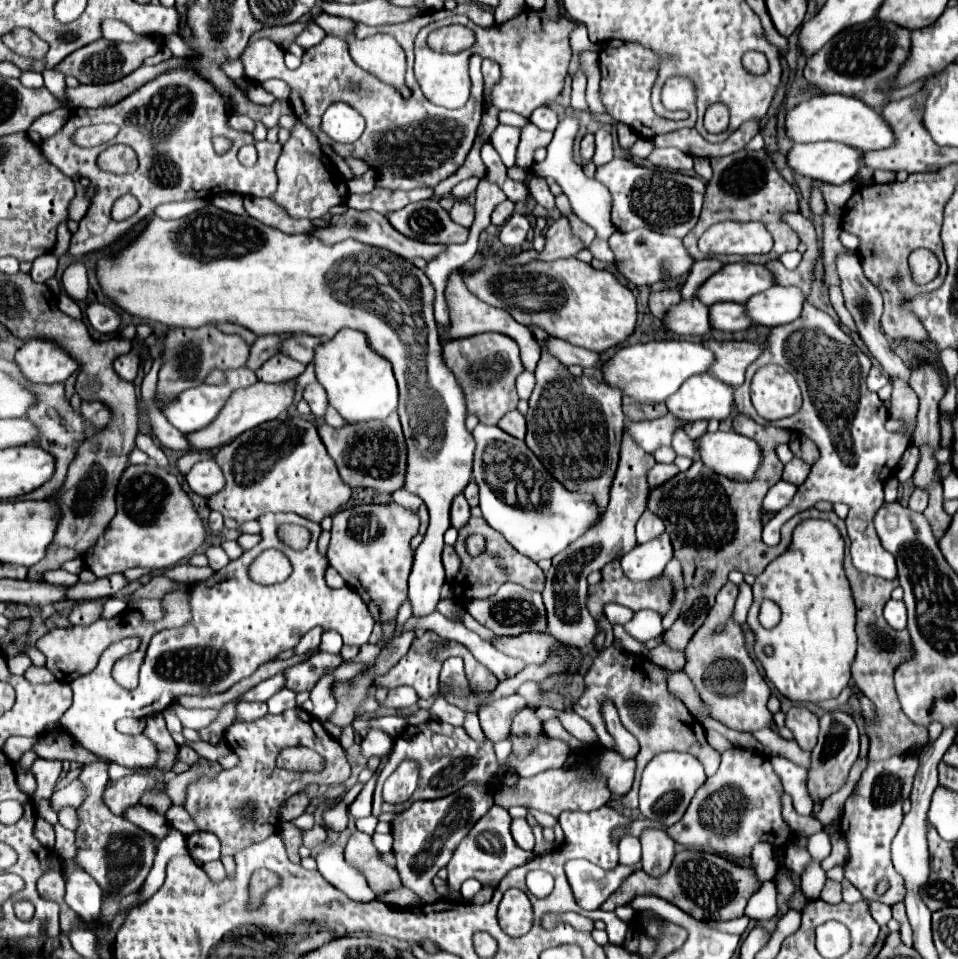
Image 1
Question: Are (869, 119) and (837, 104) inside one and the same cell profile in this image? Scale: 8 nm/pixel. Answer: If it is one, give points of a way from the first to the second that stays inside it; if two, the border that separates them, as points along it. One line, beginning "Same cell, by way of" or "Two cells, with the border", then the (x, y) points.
Same cell, by way of (853, 108)

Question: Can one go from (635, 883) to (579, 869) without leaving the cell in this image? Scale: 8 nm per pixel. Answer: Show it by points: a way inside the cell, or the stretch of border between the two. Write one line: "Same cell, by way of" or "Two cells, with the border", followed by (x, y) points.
Two cells, with the border (600, 909), (600, 906), (620, 887), (620, 884), (628, 876), (630, 876), (630, 874), (633, 874), (634, 872), (640, 871), (642, 869)

